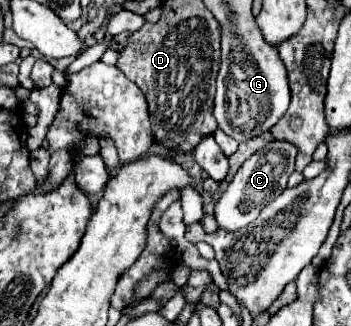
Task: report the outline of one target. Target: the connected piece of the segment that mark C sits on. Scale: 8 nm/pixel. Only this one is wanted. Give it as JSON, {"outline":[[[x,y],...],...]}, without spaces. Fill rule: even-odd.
{"outline":[[[274,140],[266,144],[262,150],[254,152],[234,174],[232,182],[228,184],[226,192],[220,196],[220,200],[214,204],[214,218],[220,228],[226,230],[238,230],[242,226],[248,226],[254,218],[258,218],[262,206],[270,200],[274,200],[288,182],[288,176],[294,172],[294,158],[296,158],[296,146],[290,142]]]}

